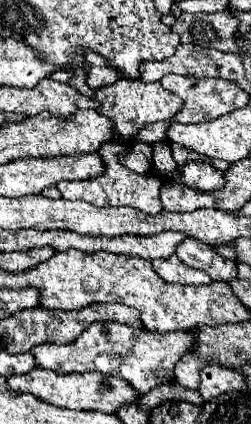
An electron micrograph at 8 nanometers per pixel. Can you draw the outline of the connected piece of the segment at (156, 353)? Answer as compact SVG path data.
M92 323L80 339L68 345L44 343L32 347L32 355L36 367L52 369L56 373L84 373L84 371L100 371L104 375L126 379L136 391L142 395L152 391L162 383L174 381L174 365L180 361L184 353L194 345L192 331L172 331L172 333L152 333L148 329L132 329L120 323Z

